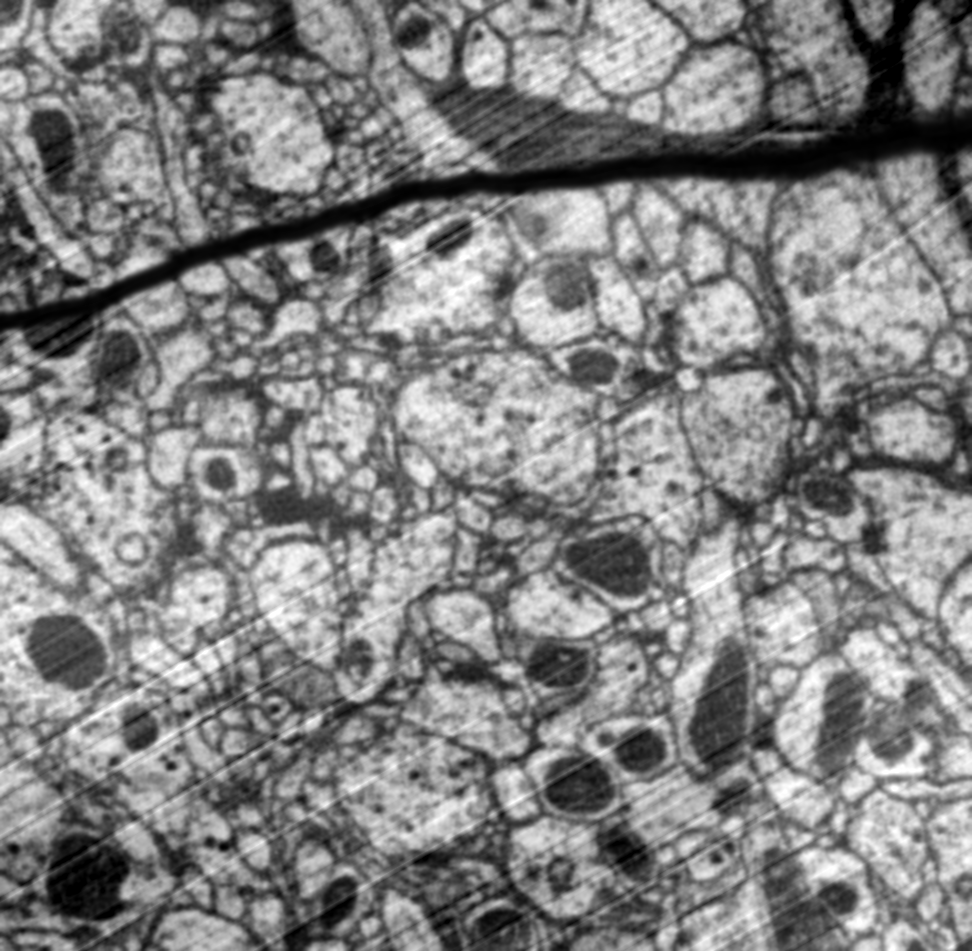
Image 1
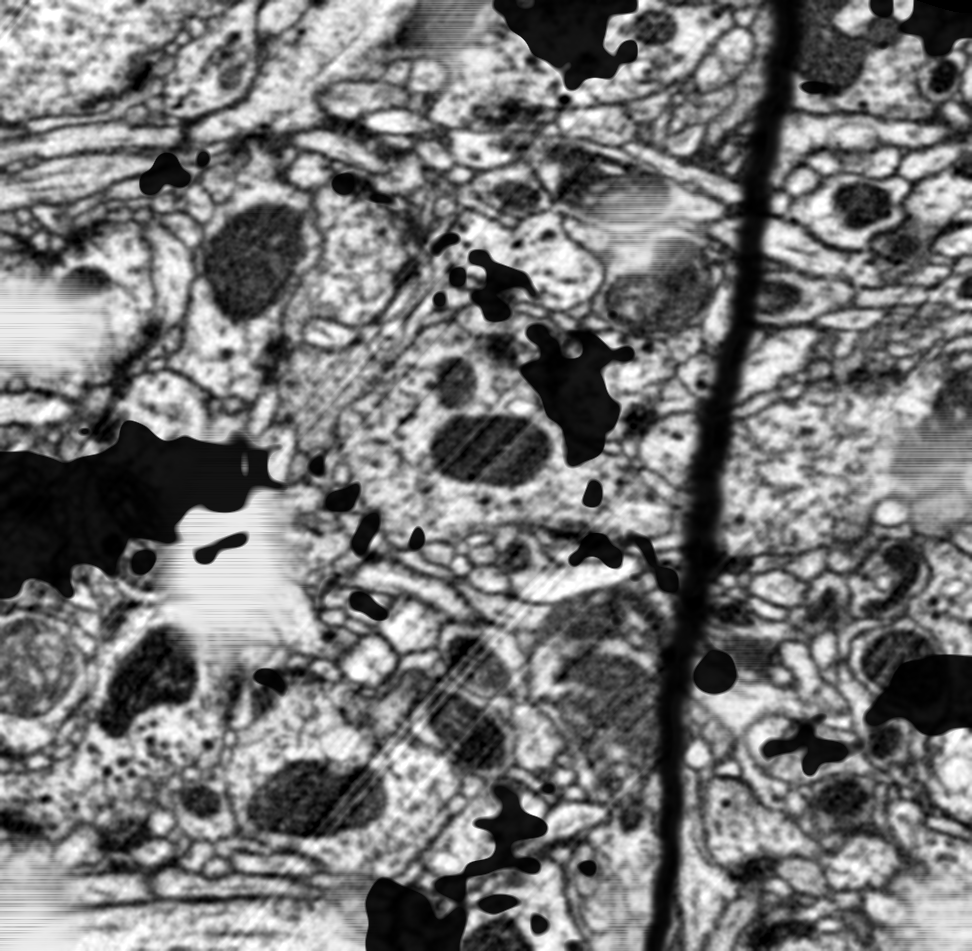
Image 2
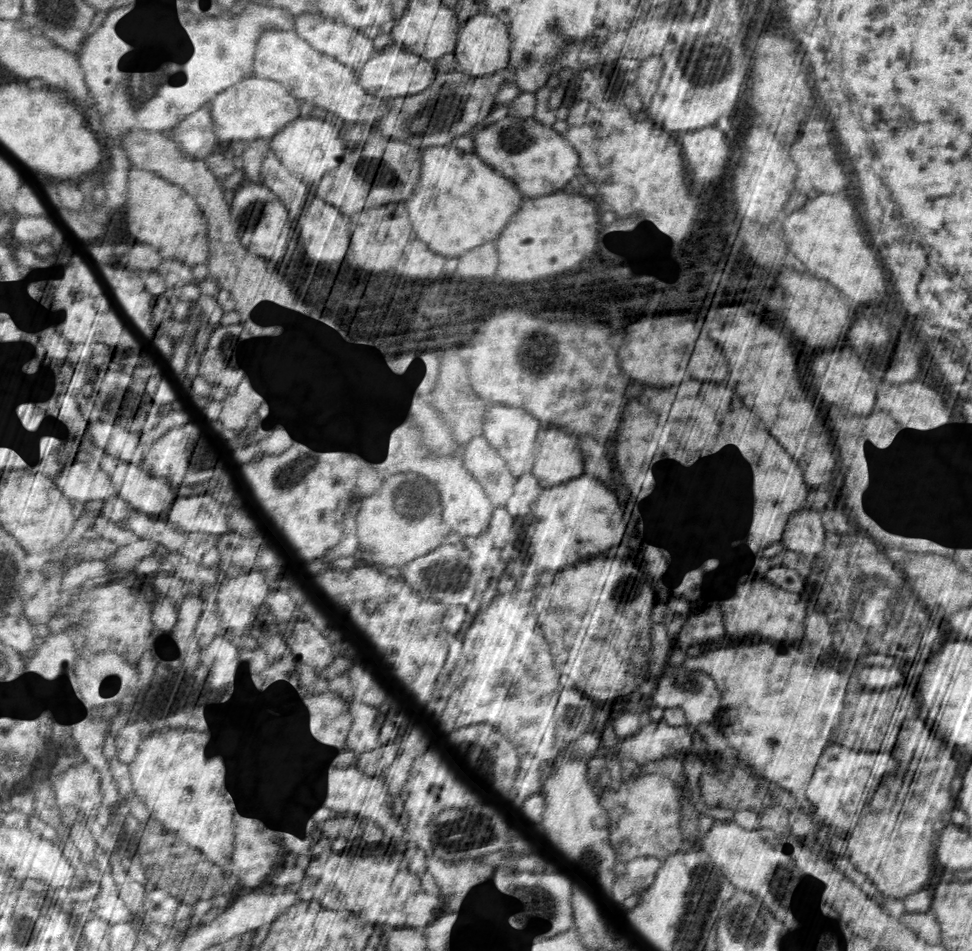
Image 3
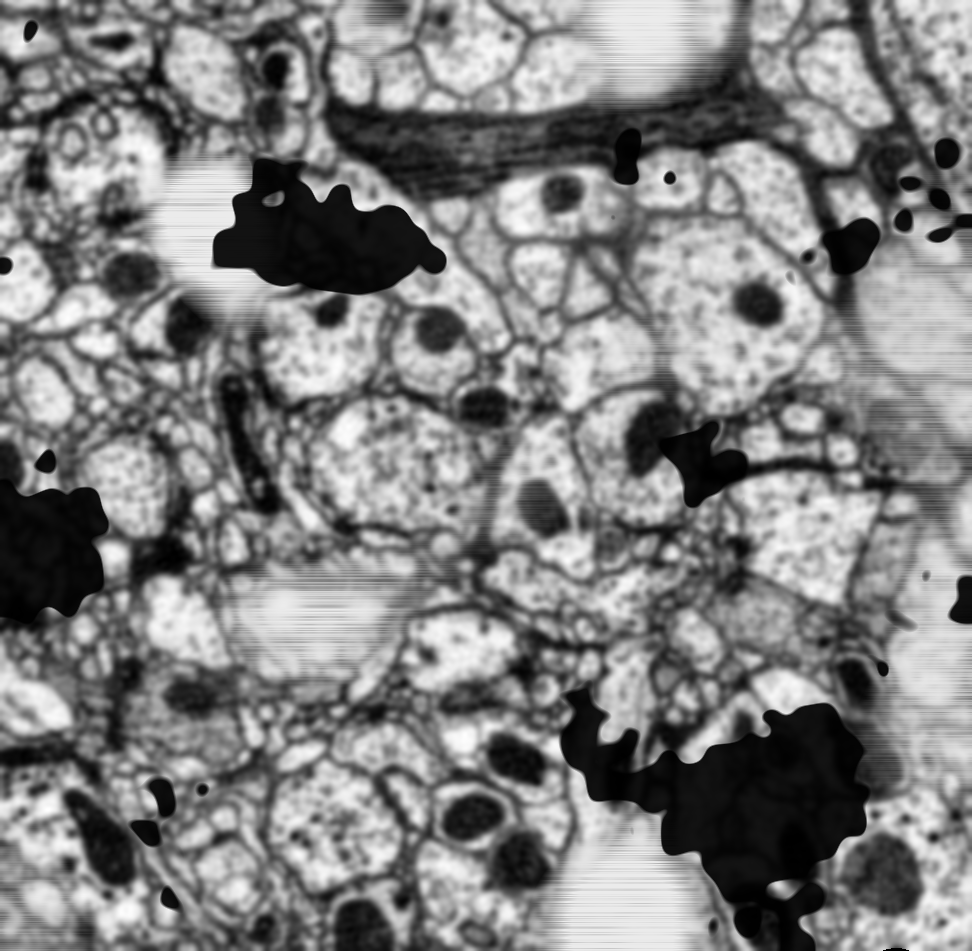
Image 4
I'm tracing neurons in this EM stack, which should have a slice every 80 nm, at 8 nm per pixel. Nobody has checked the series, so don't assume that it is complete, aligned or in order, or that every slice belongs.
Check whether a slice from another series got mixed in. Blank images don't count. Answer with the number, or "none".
2

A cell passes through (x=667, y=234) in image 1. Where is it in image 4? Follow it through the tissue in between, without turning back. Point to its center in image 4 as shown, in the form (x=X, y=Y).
(x=540, y=268)

